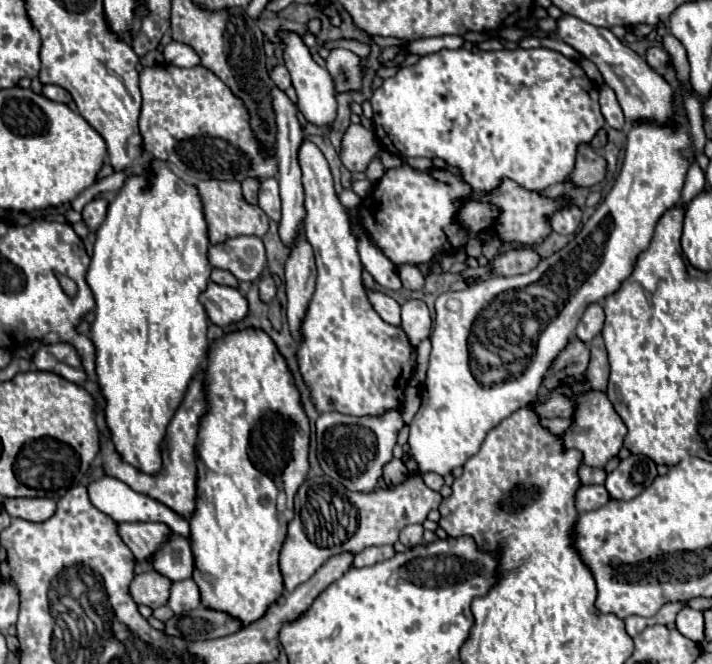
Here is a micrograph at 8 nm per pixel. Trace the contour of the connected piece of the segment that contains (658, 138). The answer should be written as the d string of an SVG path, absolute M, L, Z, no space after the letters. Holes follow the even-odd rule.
M671 62L663 78L675 90L675 116L665 124L639 120L627 130L625 160L619 178L573 242L557 254L543 258L529 274L513 278L495 276L461 292L445 292L437 298L431 362L427 380L421 386L423 406L409 424L409 448L421 472L447 476L453 468L461 468L467 458L479 452L493 426L537 396L549 362L565 348L585 308L621 286L631 274L637 254L649 246L661 214L679 202L685 174L695 158L695 146L687 114L683 112L681 82ZM533 286L543 288L539 296L533 296ZM513 306L523 306L539 322L541 330L535 344L523 344L509 322L505 322L503 316L513 316ZM479 350L485 354L479 354Z

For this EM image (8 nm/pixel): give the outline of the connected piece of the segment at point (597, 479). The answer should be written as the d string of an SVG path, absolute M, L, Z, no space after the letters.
M583 464L579 468L579 478L583 484L603 484L607 478L607 472L603 468L591 468Z

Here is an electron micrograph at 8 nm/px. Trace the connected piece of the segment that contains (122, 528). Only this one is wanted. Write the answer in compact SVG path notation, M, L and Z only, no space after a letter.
M121 522L117 524L117 532L135 558L145 564L149 554L155 552L155 548L167 539L172 530L159 522Z

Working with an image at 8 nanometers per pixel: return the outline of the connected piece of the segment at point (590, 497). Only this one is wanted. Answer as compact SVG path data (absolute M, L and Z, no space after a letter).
M581 486L577 490L577 510L591 512L605 506L611 500L605 486Z

